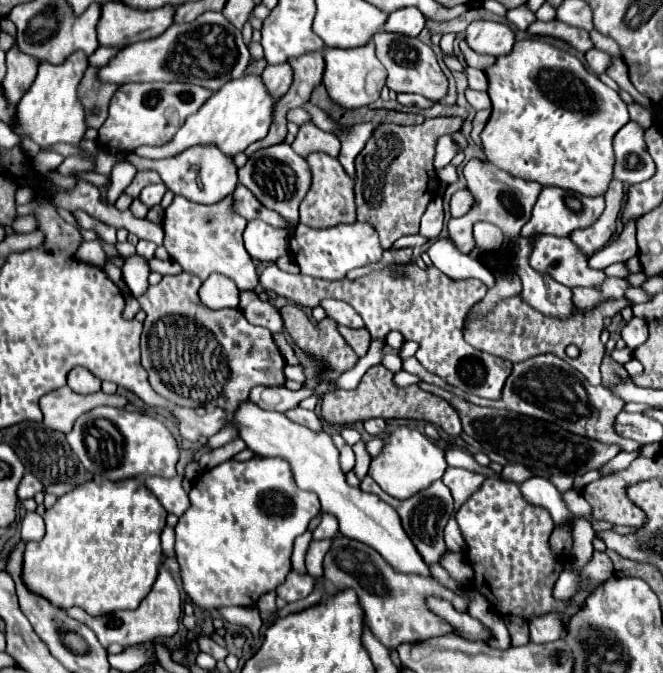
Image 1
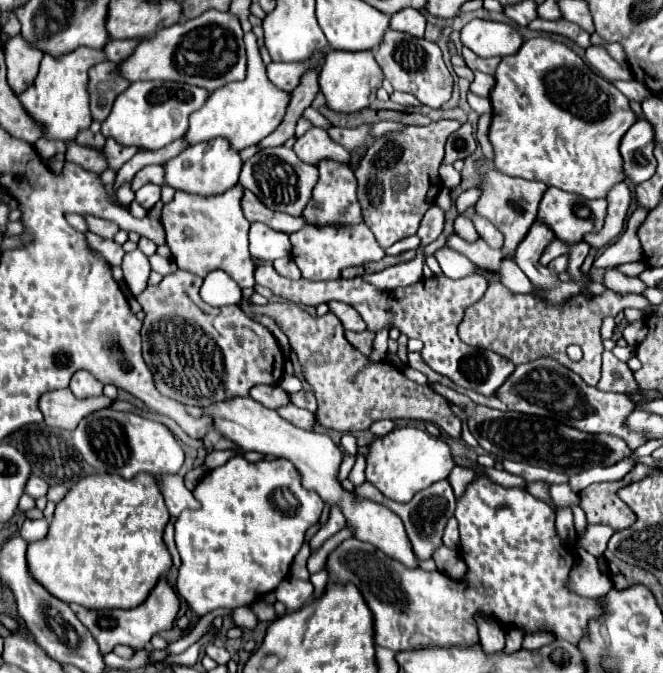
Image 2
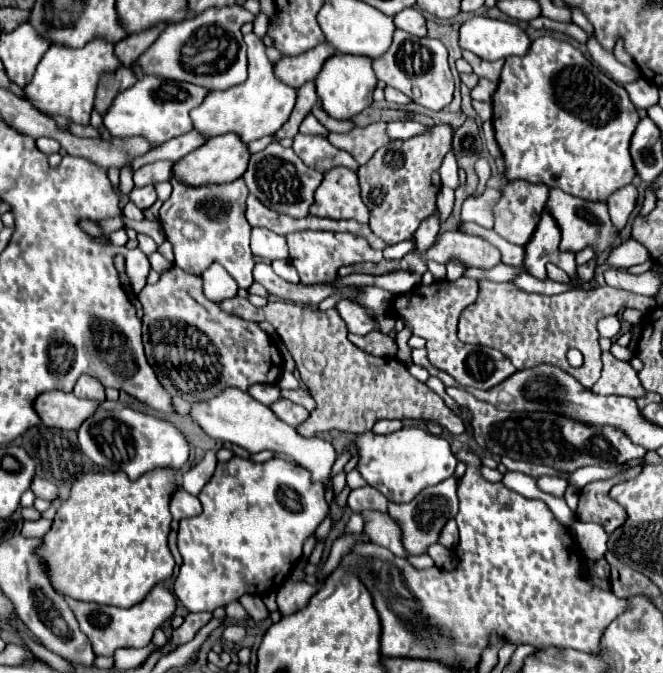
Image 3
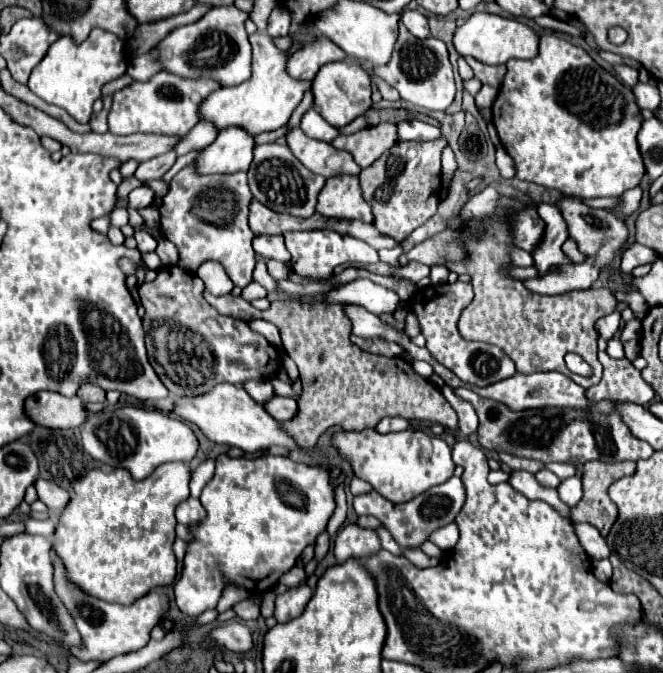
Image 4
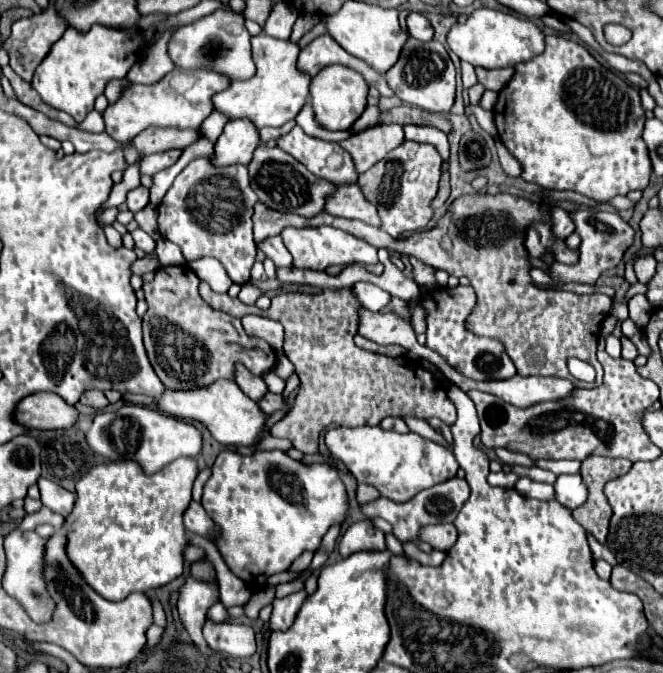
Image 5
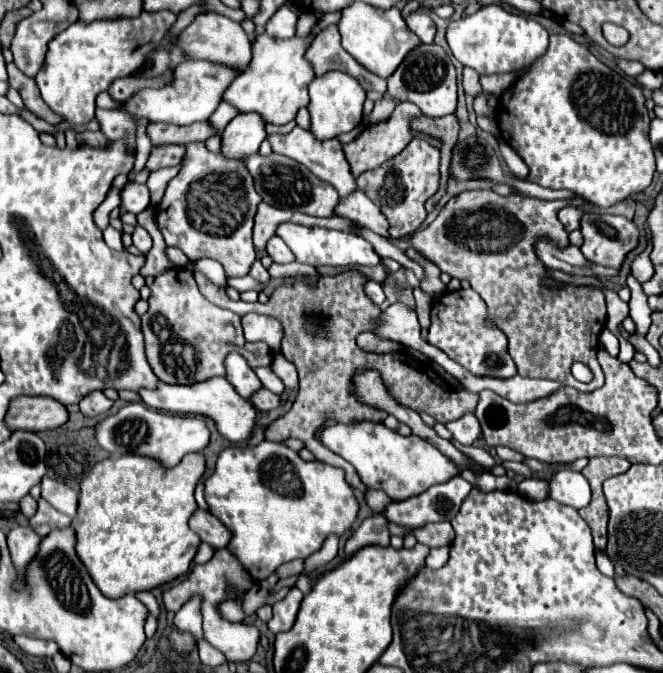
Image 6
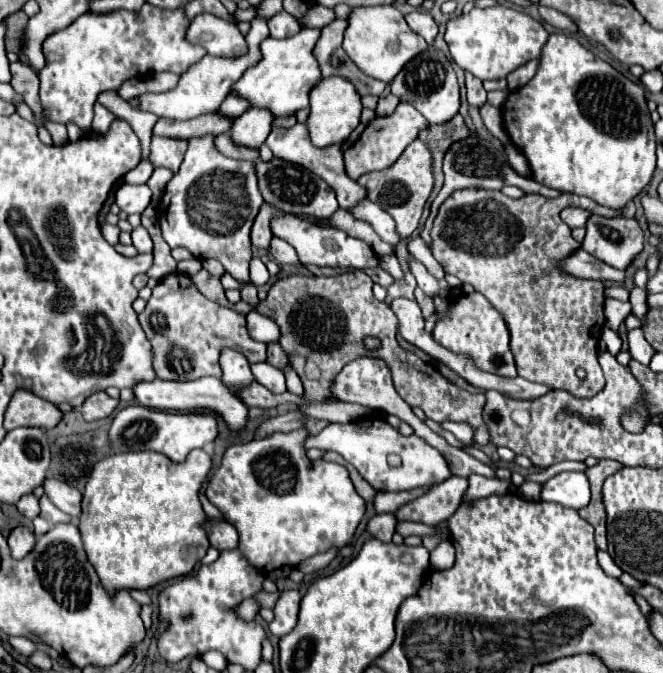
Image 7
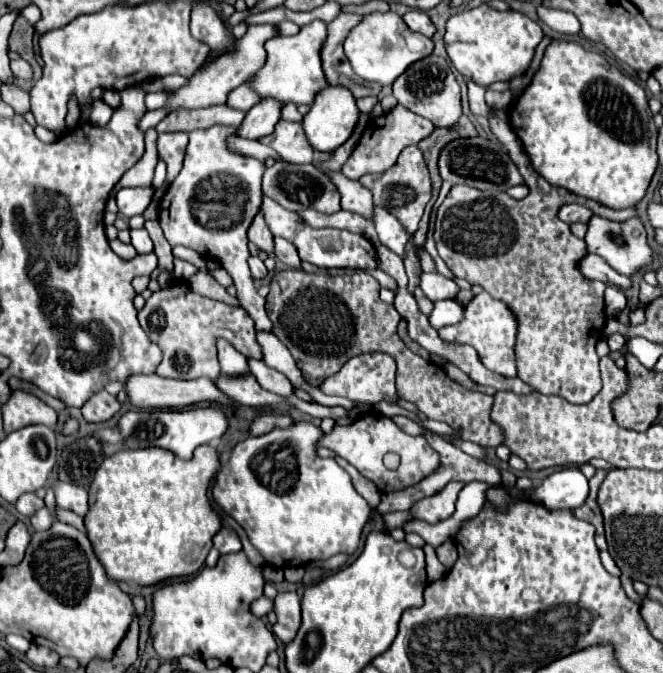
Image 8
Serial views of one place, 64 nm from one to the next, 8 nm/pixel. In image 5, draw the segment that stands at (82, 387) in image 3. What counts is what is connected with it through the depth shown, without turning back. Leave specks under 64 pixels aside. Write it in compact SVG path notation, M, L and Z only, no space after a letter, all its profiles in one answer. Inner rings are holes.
M88 390L88 392L84 392L82 398L80 398L80 402L88 404L88 406L94 406L98 410L102 410L104 406L108 406L108 400L106 400L106 396L104 396L102 390Z

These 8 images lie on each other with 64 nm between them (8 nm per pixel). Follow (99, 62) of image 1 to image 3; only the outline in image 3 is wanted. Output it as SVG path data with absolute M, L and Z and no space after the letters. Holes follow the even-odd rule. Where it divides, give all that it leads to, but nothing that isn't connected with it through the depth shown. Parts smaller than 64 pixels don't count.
M156 26L152 30L146 30L146 32L140 32L140 34L132 34L120 42L114 44L114 56L118 56L118 60L124 64L124 66L130 66L156 38L158 34L162 32L164 28L162 26Z

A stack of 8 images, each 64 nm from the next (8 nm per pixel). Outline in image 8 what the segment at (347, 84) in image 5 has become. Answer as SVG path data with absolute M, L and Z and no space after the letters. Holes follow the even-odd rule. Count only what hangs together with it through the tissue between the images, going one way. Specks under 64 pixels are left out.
M328 84L324 90L320 90L320 94L316 94L310 112L302 120L302 126L314 150L334 152L340 144L344 144L350 138L354 126L358 124L358 116L360 116L360 110L356 106L356 98L352 96L352 92L344 86Z

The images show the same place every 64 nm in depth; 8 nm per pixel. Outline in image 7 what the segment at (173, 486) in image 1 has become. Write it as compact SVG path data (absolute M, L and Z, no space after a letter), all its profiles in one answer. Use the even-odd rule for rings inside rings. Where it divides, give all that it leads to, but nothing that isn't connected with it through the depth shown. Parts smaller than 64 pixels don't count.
M206 518L202 528L208 534L208 540L216 550L232 550L232 548L236 548L238 532L228 522L216 520L216 518Z

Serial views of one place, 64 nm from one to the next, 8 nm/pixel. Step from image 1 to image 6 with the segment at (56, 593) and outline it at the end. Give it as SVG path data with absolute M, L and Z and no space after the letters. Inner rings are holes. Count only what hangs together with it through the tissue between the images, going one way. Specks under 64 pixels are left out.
M188 454L180 460L180 464L176 464L174 468L162 468L158 466L154 460L144 458L144 456L120 456L120 458L106 458L102 462L98 462L88 476L82 480L80 484L80 498L78 498L78 512L76 518L72 520L72 528L76 532L76 556L80 556L80 562L88 568L88 574L92 576L94 584L100 588L100 592L108 598L120 598L124 594L134 594L134 592L142 592L142 590L152 590L156 586L162 586L166 582L172 582L178 576L184 576L190 568L190 562L196 554L196 548L200 544L200 538L188 528L188 516L192 516L192 512L196 510L196 502L194 502L194 488L198 484L198 480L204 474L204 456L198 454Z

